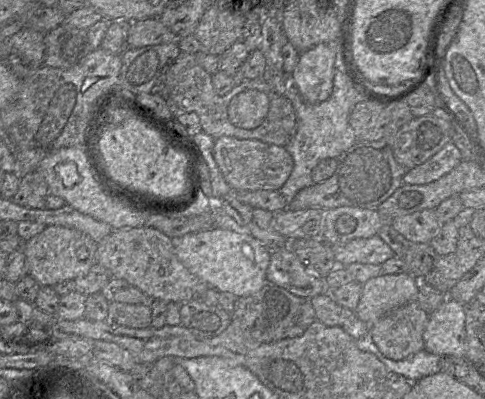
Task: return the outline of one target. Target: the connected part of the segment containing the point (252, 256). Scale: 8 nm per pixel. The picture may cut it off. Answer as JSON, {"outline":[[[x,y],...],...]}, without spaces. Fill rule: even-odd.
{"outline":[[[213,227],[172,240],[179,261],[204,285],[240,298],[259,292],[267,283],[271,250],[246,230]]]}

